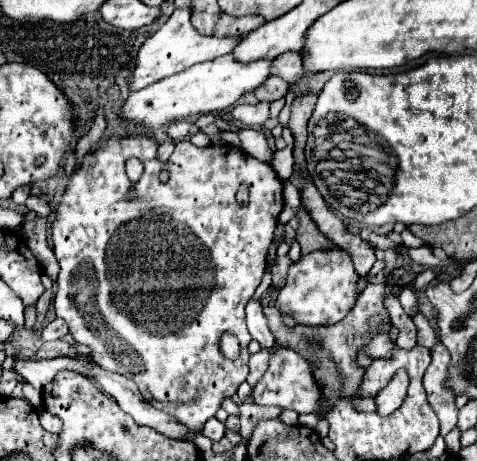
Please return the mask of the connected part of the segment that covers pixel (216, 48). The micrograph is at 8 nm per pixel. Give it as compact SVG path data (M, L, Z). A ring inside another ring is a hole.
M176 8L174 14L162 24L162 28L152 34L140 48L138 52L138 60L136 60L136 68L132 74L132 82L130 82L130 90L140 90L146 88L148 84L154 84L156 80L168 78L176 72L182 72L198 62L206 62L206 60L214 60L222 54L230 54L234 50L234 46L240 42L242 38L234 38L234 36L226 36L226 38L218 38L218 36L204 36L200 34L192 22L190 22L190 10L186 8Z

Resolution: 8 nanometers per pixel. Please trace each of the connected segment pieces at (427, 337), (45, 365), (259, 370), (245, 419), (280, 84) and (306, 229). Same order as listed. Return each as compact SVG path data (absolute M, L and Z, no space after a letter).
M418 314L418 316L414 318L414 324L416 324L416 328L418 328L418 344L420 344L420 346L434 346L434 344L438 342L434 328L428 324L428 320L426 320L422 314Z
M52 358L52 360L18 360L14 370L20 372L36 390L42 390L44 384L50 382L50 378L54 378L54 374L58 374L64 368L76 370L80 374L88 374L86 370L86 360L80 358Z
M264 350L250 356L250 374L246 380L250 386L254 386L260 380L260 376L268 370L268 358L270 358L270 354L264 354Z
M248 398L244 404L240 404L240 436L242 444L248 444L256 424L260 420L272 420L280 416L280 408L264 408L264 406L254 406L252 400Z
M270 76L260 88L254 90L254 96L264 102L274 102L278 98L284 98L286 92L288 92L288 82L284 82L282 78Z
M304 208L298 210L298 222L300 222L300 226L296 230L296 242L300 244L302 254L310 254L314 250L322 250L322 248L328 248L332 244L326 236L320 234L314 220L310 218L310 214Z

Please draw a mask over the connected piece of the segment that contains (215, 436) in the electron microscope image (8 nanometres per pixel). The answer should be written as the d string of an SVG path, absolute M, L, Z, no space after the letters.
M216 418L208 420L208 422L204 424L204 428L202 428L202 434L204 434L206 438L210 438L212 442L218 442L218 440L224 436L224 432L226 432L224 424L222 424L220 420L216 420Z

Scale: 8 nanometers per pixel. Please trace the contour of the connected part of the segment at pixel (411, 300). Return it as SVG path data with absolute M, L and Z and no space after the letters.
M408 284L402 286L402 294L400 294L400 304L404 308L404 312L414 318L418 314L418 300L416 300L416 294L408 288Z

